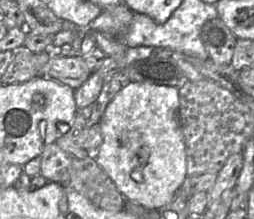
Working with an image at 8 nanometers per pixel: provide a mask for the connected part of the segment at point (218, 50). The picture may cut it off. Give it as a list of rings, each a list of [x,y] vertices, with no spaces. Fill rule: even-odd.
[[[219,18],[207,21],[201,32],[209,59],[219,65],[230,65],[238,38]]]

